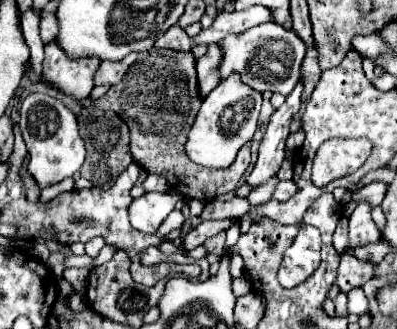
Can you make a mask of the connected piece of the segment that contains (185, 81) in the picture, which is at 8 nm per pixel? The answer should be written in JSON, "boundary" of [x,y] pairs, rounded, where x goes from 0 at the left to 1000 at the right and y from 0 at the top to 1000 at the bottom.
{"boundary":[[[380,149],[380,155],[360,155],[345,161],[340,191],[325,204],[325,216],[315,222],[310,246],[300,246],[295,258],[285,258],[254,301],[229,307],[229,301],[209,301],[209,319],[244,319],[254,331],[280,331],[290,343],[300,343],[300,356],[310,356],[310,368],[320,368],[325,392],[330,392],[330,465],[340,495],[350,495],[370,526],[395,526],[411,532],[426,550],[426,568],[451,581],[456,593],[476,599],[476,605],[506,605],[516,611],[516,599],[531,593],[567,593],[597,574],[602,544],[612,538],[632,465],[627,447],[632,435],[622,435],[602,465],[597,483],[582,508],[572,514],[526,514],[511,502],[486,495],[471,471],[466,471],[466,429],[471,429],[471,404],[491,368],[491,343],[501,337],[506,319],[506,295],[496,283],[496,234],[491,234],[491,173],[471,173],[471,161],[451,161],[451,155],[406,155],[406,149]]]}

